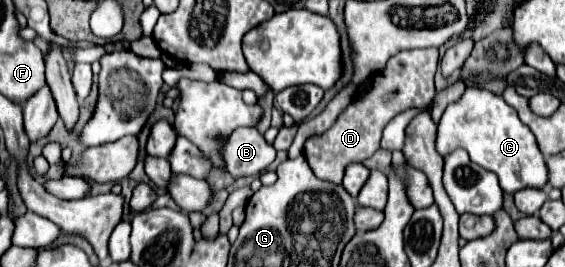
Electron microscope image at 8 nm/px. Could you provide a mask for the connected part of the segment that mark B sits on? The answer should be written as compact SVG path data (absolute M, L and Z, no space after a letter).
M256 128L234 130L222 146L226 168L234 180L264 172L276 158L276 148Z

